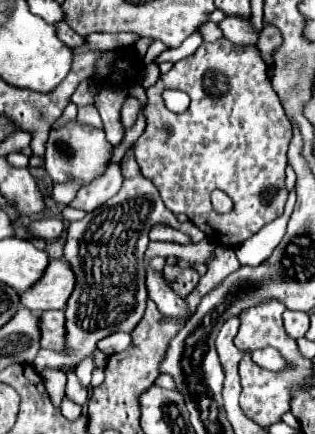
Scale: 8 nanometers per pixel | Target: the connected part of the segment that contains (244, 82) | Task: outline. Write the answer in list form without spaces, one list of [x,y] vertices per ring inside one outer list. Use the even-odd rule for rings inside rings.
[[[223,37],[215,43],[203,43],[193,55],[177,61],[169,73],[161,75],[159,81],[147,89],[147,127],[133,145],[135,161],[143,177],[153,181],[153,185],[159,189],[165,207],[175,215],[185,213],[213,245],[237,247],[245,239],[253,237],[263,225],[277,219],[285,209],[287,191],[283,183],[293,127],[283,113],[265,69],[267,65],[255,47],[239,47]],[[163,89],[185,91],[191,99],[189,109],[185,113],[169,111],[161,99]],[[163,127],[169,127],[171,131],[167,133]],[[213,189],[221,189],[233,199],[235,207],[231,213],[219,215],[213,211],[209,203],[209,193]]]

